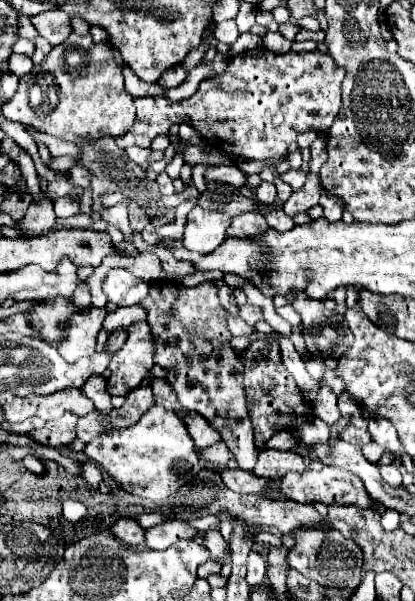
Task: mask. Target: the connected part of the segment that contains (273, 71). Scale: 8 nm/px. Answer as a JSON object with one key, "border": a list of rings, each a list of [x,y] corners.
{"border":[[[266,48],[242,52],[228,60],[224,74],[204,82],[194,98],[172,102],[166,96],[136,98],[134,126],[116,144],[120,148],[148,148],[158,134],[166,134],[172,124],[190,122],[194,130],[214,148],[230,156],[250,160],[272,158],[274,164],[286,160],[288,146],[304,132],[326,132],[340,110],[340,84],[346,70],[326,52],[286,52],[274,54]]]}

